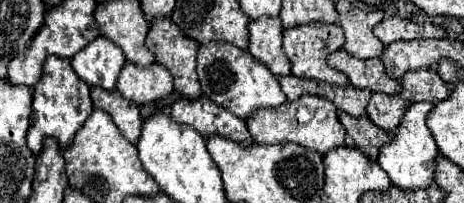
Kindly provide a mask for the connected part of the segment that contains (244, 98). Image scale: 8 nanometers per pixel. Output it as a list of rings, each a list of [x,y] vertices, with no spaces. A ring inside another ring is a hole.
[[[223,41],[207,43],[199,47],[197,73],[199,73],[203,97],[225,107],[243,121],[249,121],[253,113],[257,113],[259,109],[275,109],[287,101],[285,93],[279,87],[277,77],[273,77],[273,73],[265,69],[265,65],[253,59],[249,51],[241,51],[235,45]]]

